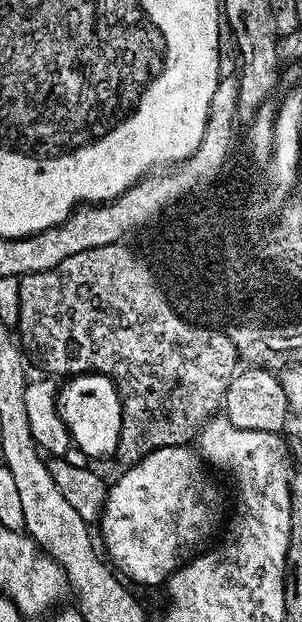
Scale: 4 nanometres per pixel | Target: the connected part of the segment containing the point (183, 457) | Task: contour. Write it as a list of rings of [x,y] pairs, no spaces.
[[[187,445],[161,447],[145,455],[145,459],[141,459],[137,464],[126,466],[122,472],[115,482],[110,482],[103,516],[97,522],[97,529],[103,532],[102,548],[105,553],[107,548],[106,556],[110,564],[124,578],[132,577],[139,585],[162,586],[179,568],[179,552],[201,544],[214,531],[215,524],[223,513],[223,497],[219,494],[218,487],[207,478],[208,470],[203,458]]]

